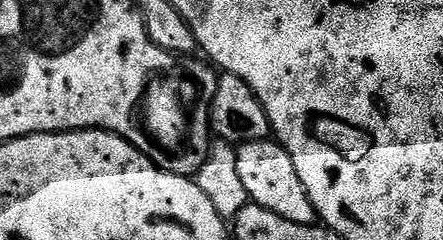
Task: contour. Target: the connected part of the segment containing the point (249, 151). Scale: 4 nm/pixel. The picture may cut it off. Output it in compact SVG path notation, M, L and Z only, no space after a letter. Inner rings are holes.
M268 139L238 146L237 171L241 174L241 183L245 183L248 198L254 204L265 207L281 215L281 219L289 219L293 223L316 224L317 214L301 183L301 175L297 175L293 159L289 159L289 155L278 141Z

